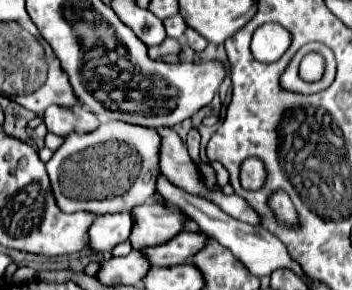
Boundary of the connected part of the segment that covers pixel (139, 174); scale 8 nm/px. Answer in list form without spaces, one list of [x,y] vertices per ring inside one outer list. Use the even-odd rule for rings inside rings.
[[[105,122],[87,134],[69,134],[47,162],[53,194],[63,212],[87,210],[97,216],[141,206],[157,192],[161,136],[155,128]],[[83,154],[83,160],[81,160]]]

